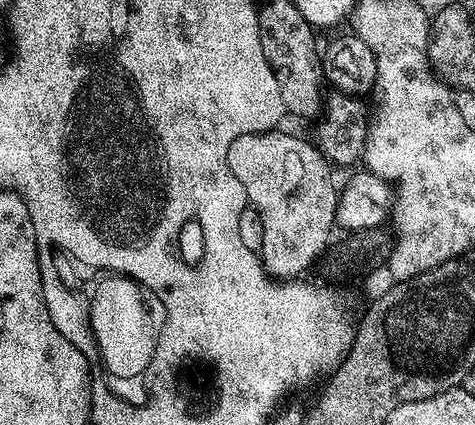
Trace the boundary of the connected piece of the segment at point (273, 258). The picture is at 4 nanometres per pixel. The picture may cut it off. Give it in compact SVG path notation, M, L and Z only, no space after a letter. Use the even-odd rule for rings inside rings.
M280 132L238 135L238 139L228 145L228 172L234 180L242 183L249 206L256 209L261 216L263 240L259 254L264 268L273 278L296 279L304 275L308 268L313 268L321 253L330 244L332 229L337 228L338 185L332 182L333 166L311 140L303 141L292 133Z

